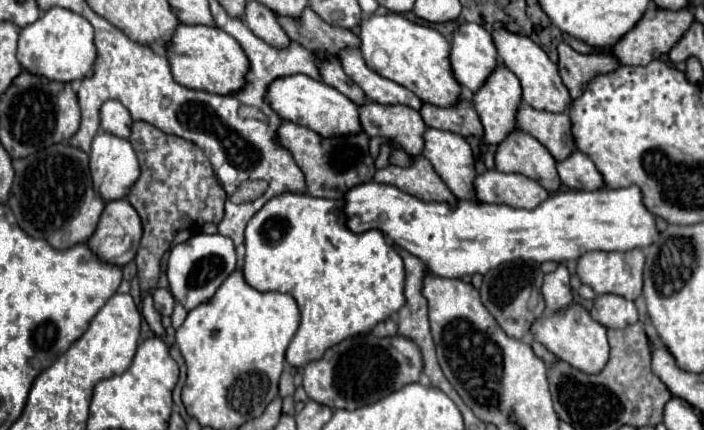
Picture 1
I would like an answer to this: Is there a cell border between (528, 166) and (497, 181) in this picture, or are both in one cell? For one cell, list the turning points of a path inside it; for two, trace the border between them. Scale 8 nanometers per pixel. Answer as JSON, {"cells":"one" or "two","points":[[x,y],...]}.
{"cells":"two","points":[[496,169],[504,173],[523,174],[523,176],[539,182],[550,194]]}

